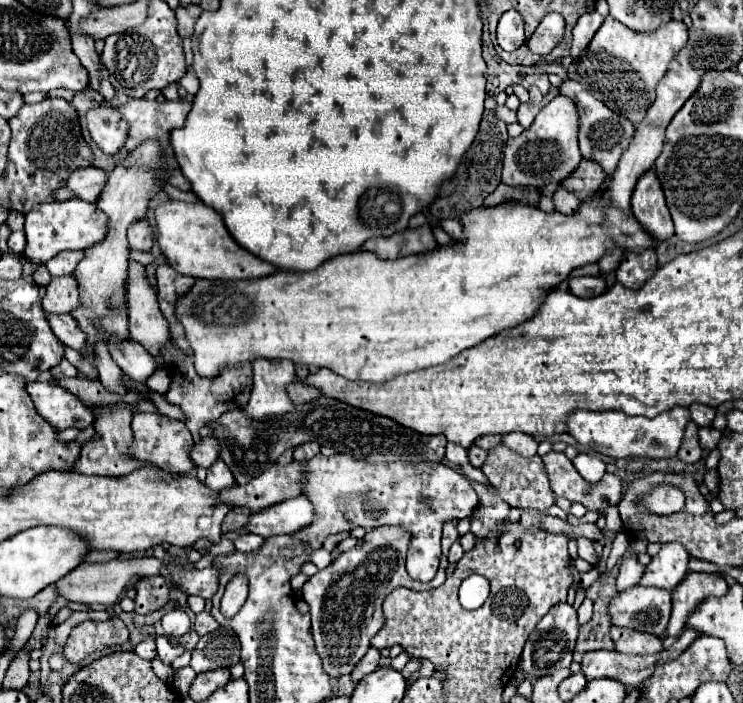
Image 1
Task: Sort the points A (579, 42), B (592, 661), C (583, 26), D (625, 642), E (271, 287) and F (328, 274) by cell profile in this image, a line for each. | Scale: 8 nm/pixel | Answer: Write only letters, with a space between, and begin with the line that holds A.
A C
B
D
E F

